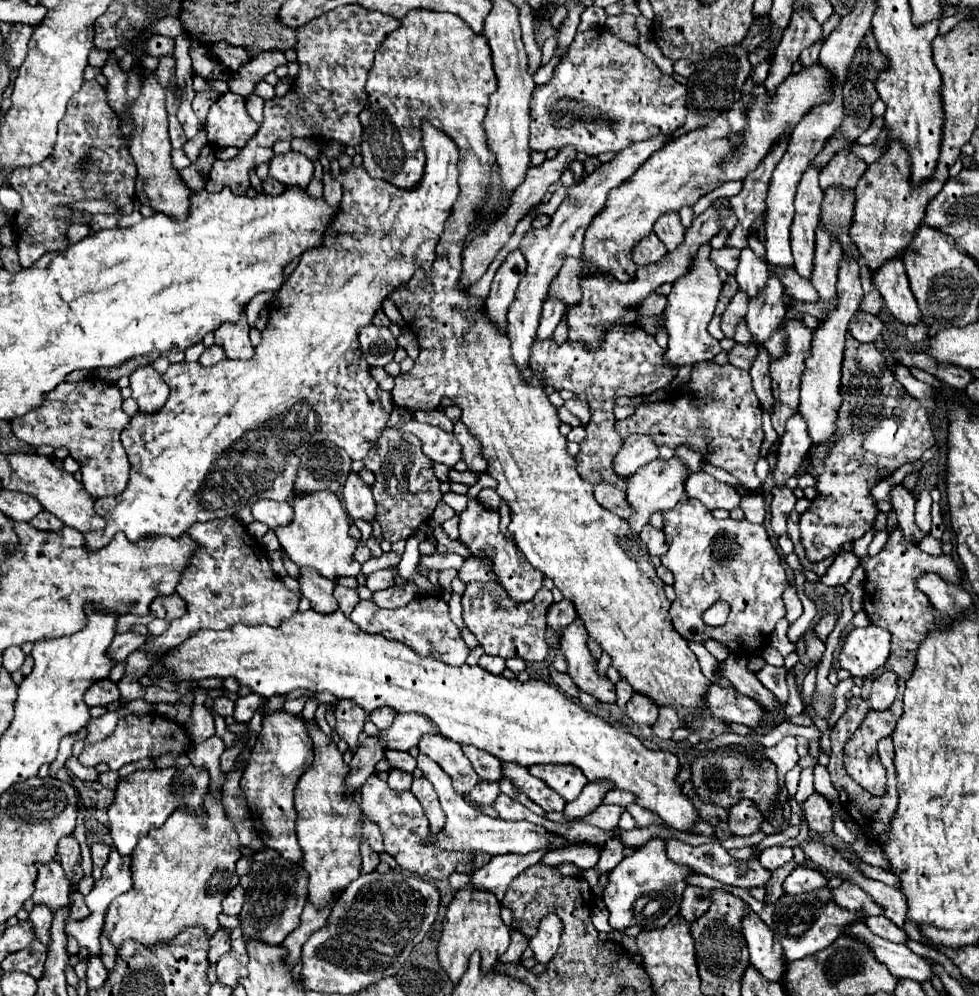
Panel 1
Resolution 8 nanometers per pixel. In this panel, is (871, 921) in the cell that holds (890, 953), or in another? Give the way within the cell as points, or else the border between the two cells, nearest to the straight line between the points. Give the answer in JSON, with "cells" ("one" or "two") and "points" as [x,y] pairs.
{"cells":"two","points":[[865,923],[877,937],[885,938],[896,944],[905,944]]}

